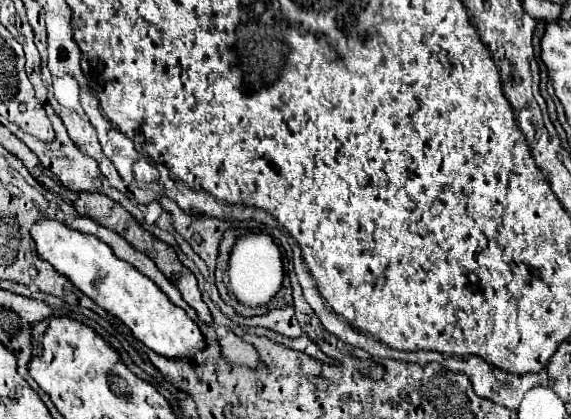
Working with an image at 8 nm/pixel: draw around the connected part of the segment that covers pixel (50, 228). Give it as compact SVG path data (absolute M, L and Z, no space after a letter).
M52 219L36 221L30 227L30 237L42 261L48 261L60 275L70 279L72 285L90 297L98 307L118 317L132 331L132 335L154 353L166 359L184 359L194 357L196 351L206 347L204 335L184 313L184 309L168 301L152 279L146 279L136 267L120 261L100 239L74 231Z

